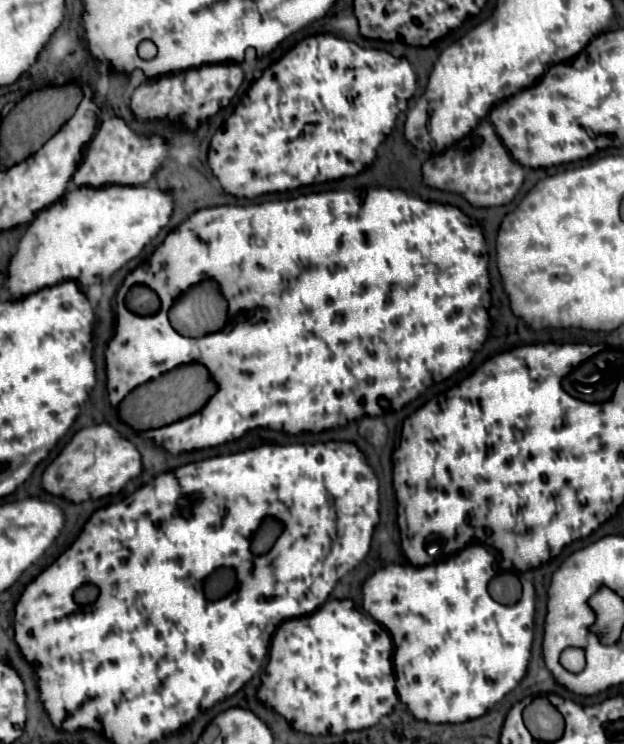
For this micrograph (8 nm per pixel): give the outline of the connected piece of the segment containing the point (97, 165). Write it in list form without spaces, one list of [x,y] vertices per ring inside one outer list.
[[[108,118],[98,128],[92,140],[86,144],[86,154],[82,164],[76,168],[72,182],[76,186],[92,186],[92,188],[104,188],[104,186],[142,186],[144,182],[150,182],[154,172],[158,170],[160,162],[166,156],[166,142],[160,136],[152,138],[140,138],[136,136],[120,118]]]

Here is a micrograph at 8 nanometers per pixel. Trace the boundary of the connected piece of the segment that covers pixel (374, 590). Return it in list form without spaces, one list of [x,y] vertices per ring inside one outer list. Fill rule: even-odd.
[[[466,546],[454,558],[432,566],[388,564],[376,570],[362,584],[362,608],[382,624],[396,644],[394,676],[398,698],[416,720],[432,724],[458,724],[480,718],[490,706],[500,702],[526,674],[532,648],[534,586],[524,582],[524,596],[514,606],[494,602],[486,590],[496,572],[496,556],[484,546]]]

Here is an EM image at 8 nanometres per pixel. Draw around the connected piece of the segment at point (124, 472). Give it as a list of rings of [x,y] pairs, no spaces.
[[[100,424],[74,434],[64,450],[44,470],[42,488],[52,496],[60,496],[74,504],[80,504],[84,500],[98,500],[118,494],[120,488],[140,472],[142,464],[136,446],[122,438],[112,426]]]

